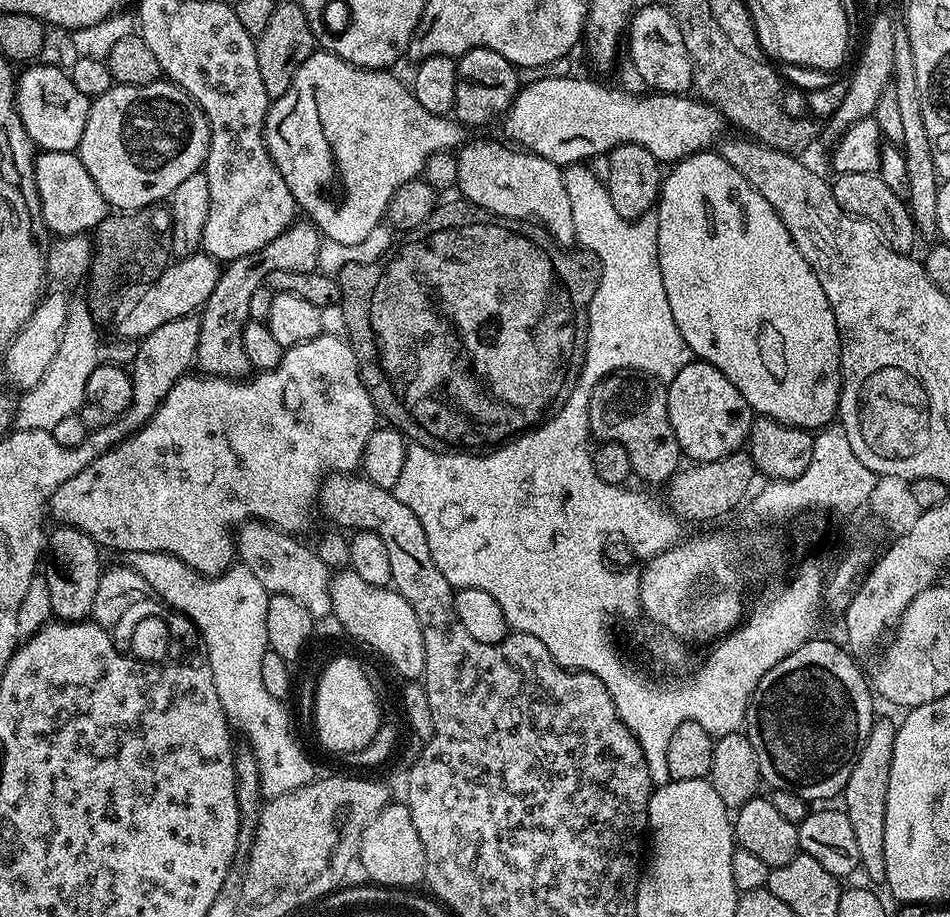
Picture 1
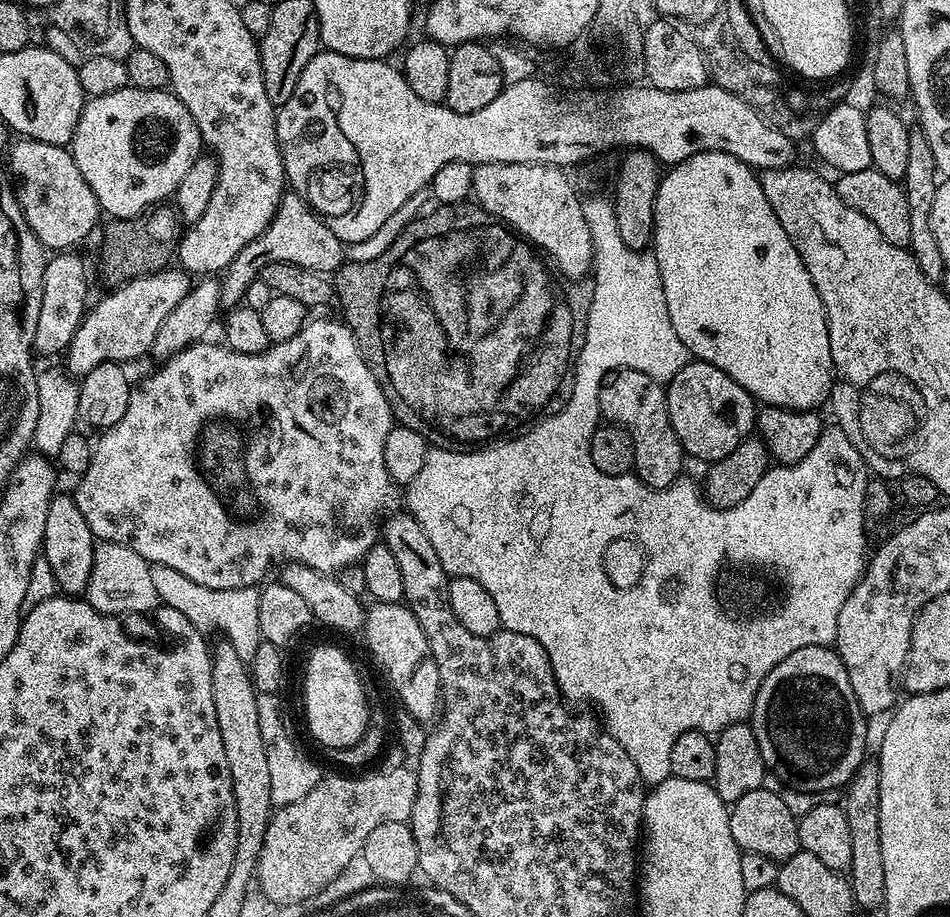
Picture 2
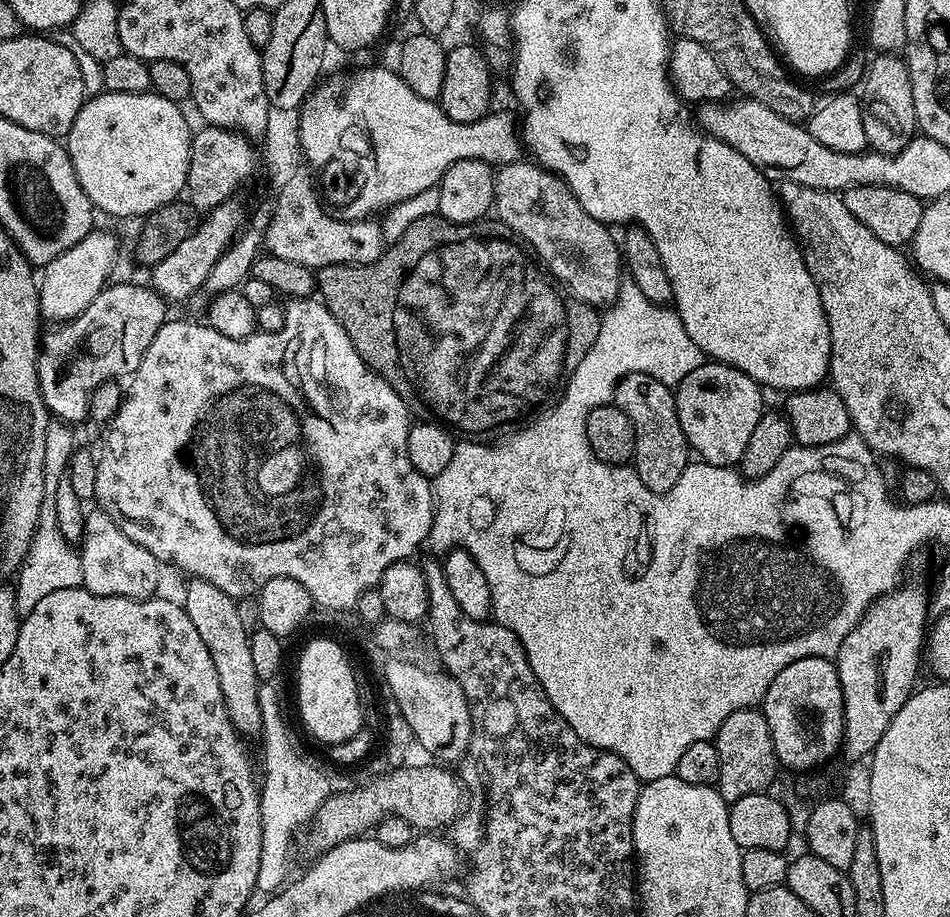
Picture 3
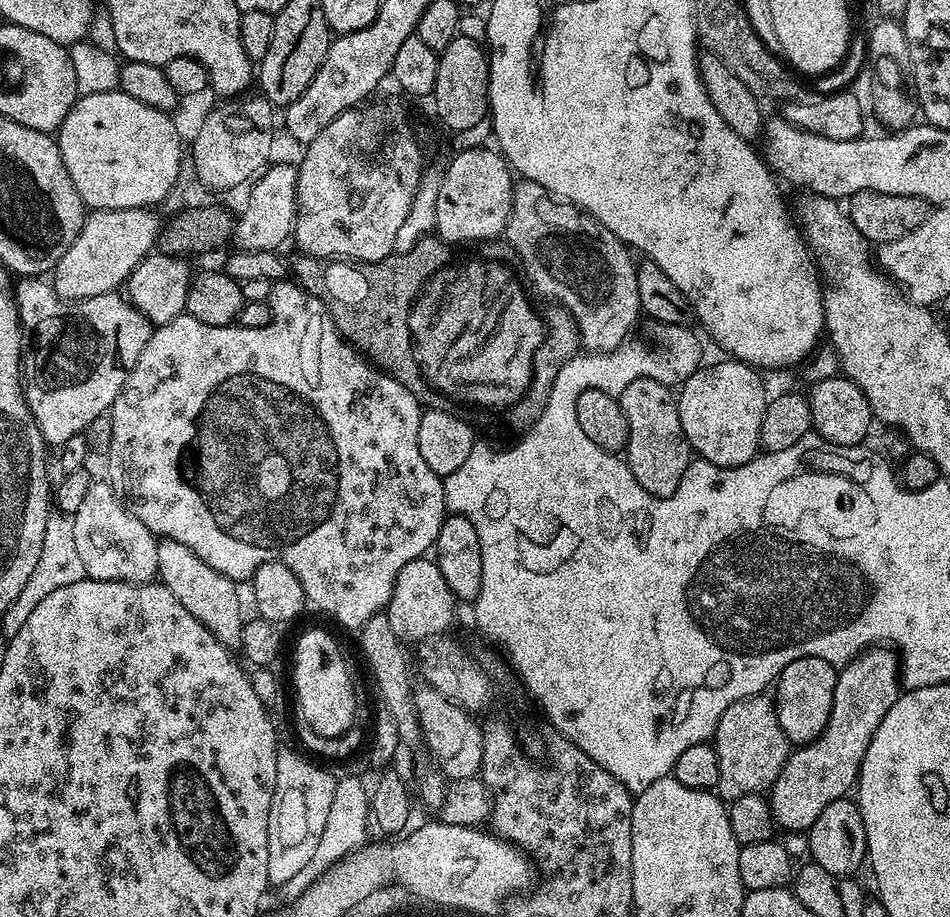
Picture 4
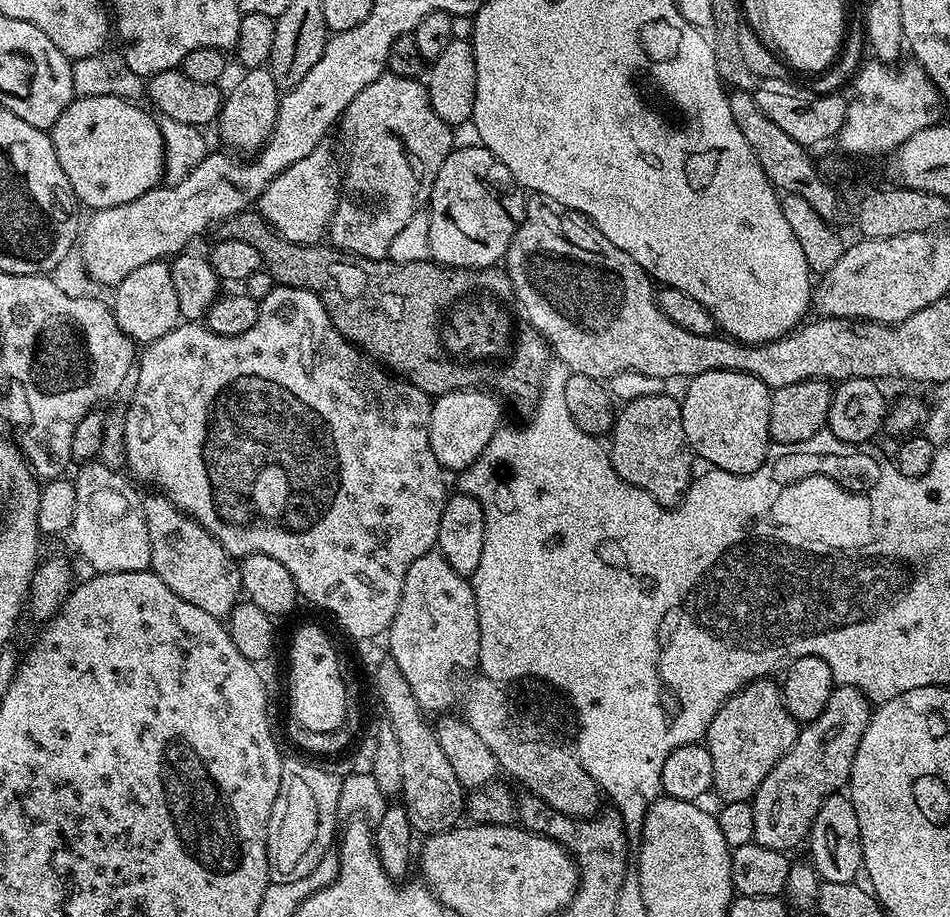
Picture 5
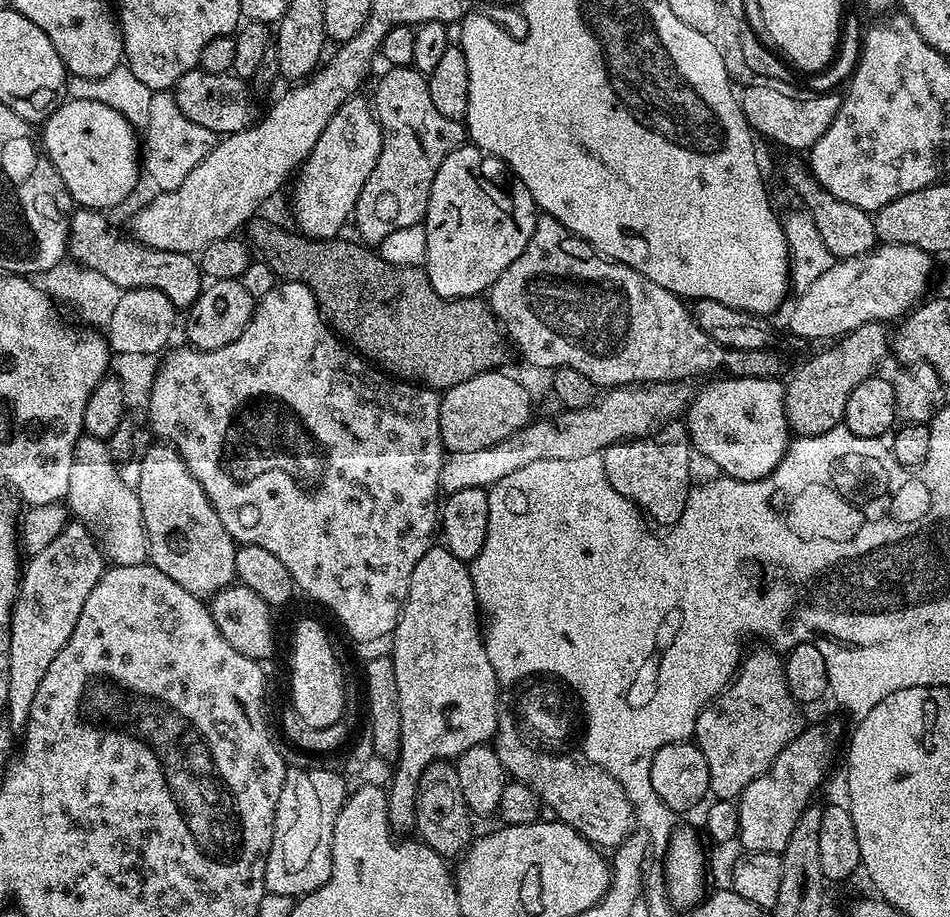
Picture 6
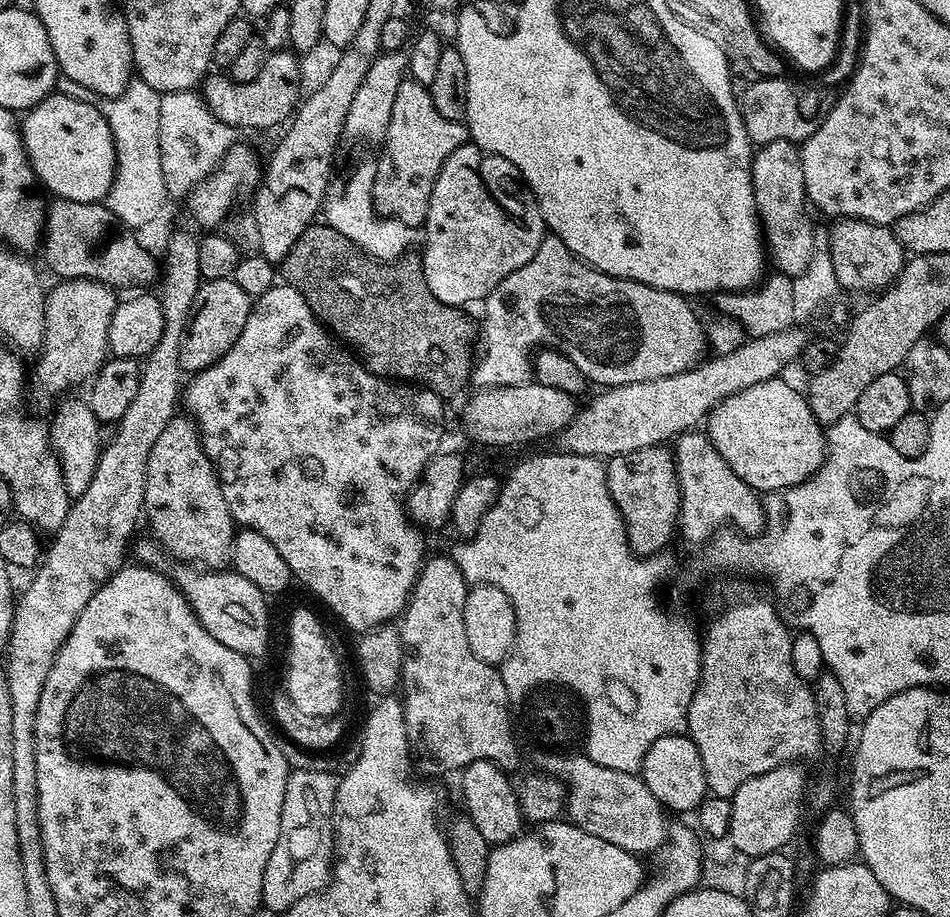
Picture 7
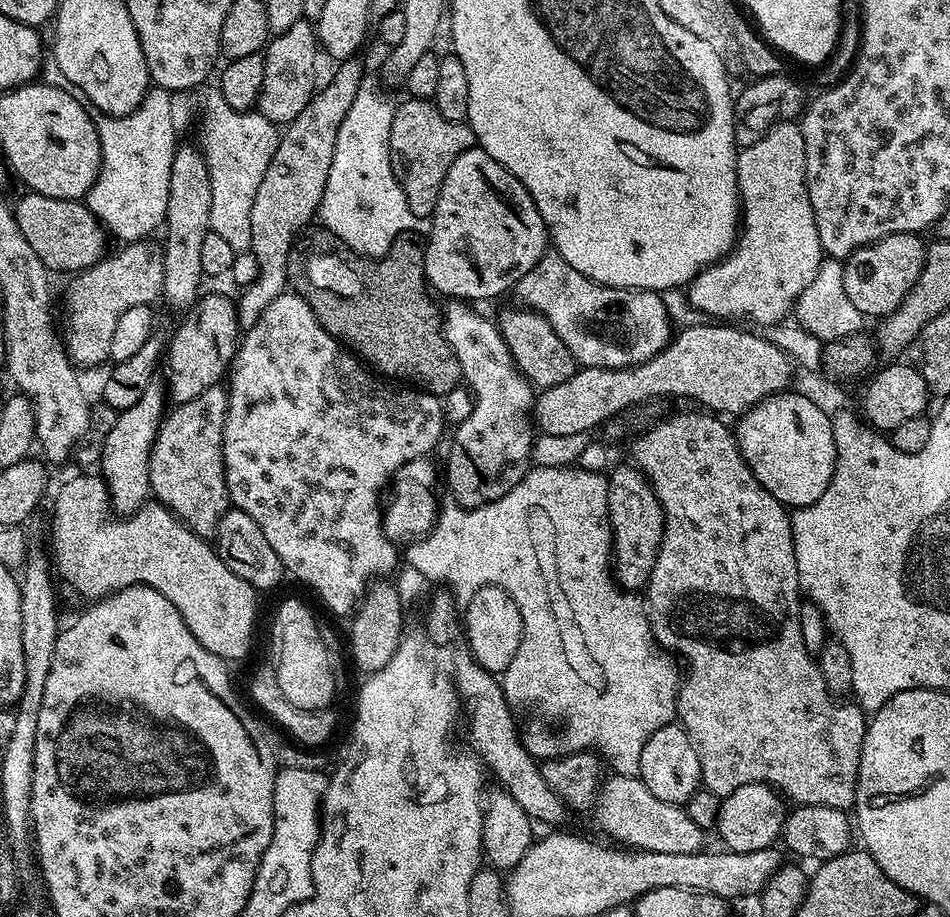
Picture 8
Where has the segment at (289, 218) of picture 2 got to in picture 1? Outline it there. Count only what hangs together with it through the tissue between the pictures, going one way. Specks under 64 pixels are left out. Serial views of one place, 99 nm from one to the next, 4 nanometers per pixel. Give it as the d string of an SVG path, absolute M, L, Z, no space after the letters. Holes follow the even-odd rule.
M293 222L274 242L266 242L262 250L254 250L237 260L229 260L221 267L218 282L210 290L200 317L200 333L196 347L195 363L199 371L210 376L244 378L249 375L250 365L246 350L242 350L242 330L248 325L250 294L265 287L268 276L274 270L291 272L315 272L318 268L318 250L322 233L311 222Z

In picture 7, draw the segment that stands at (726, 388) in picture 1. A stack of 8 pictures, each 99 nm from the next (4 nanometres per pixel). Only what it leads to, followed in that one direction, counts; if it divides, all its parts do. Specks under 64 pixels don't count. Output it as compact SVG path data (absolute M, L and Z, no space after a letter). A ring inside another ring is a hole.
M784 378L758 382L758 386L750 386L746 390L738 390L738 394L730 394L721 404L712 409L706 421L706 435L726 458L726 466L746 482L756 492L767 494L780 492L783 488L793 488L806 482L824 464L826 455L826 432L814 418L808 405L808 397L792 384L787 384Z

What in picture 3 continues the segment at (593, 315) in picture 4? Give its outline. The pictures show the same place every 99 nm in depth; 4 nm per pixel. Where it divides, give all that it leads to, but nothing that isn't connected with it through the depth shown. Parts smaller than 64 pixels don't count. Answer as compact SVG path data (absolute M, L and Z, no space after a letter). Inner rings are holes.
M535 162L524 163L505 164L496 172L495 215L500 223L516 233L529 249L536 248L535 255L538 257L539 263L575 299L593 306L611 305L612 301L616 299L622 283L622 248L617 237L616 240L612 237L613 229L602 220L590 218L590 214L586 214L586 210L582 210L578 198L574 198L574 194L568 189L567 184L556 173L541 168Z

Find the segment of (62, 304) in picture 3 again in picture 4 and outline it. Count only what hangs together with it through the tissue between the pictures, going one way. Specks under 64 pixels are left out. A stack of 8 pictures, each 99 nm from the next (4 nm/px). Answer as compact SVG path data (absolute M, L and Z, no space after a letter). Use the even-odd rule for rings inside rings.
M101 208L84 217L84 225L70 250L57 262L50 283L63 300L75 302L115 292L157 247L162 220L147 208Z

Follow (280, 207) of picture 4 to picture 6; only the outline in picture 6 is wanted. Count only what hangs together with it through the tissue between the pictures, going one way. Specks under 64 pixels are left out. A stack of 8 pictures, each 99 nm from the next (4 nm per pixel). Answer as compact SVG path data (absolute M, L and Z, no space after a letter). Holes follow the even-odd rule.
M364 94L351 96L326 122L326 130L322 130L322 138L314 142L314 150L304 161L295 177L296 189L292 192L292 216L296 219L295 227L303 235L312 240L334 240L341 235L344 223L353 219L358 194L362 194L362 186L366 186L366 178L370 178L370 170L378 162L378 154L382 154L382 130L377 120L373 105Z

